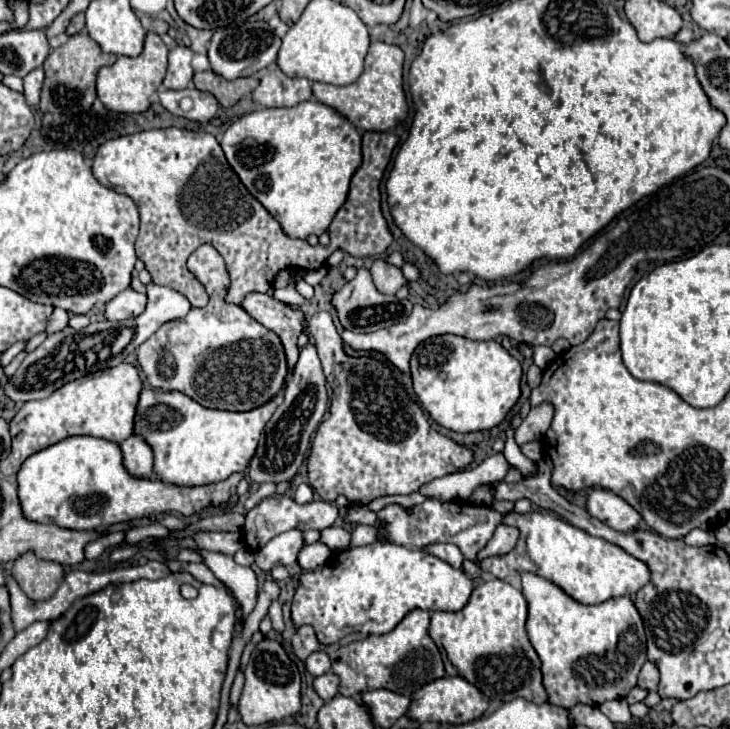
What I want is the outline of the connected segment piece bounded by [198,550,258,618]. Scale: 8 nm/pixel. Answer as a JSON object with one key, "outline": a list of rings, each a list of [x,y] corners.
{"outline":[[[198,550],[198,552],[204,558],[204,564],[214,572],[214,576],[230,588],[230,594],[242,606],[244,618],[246,618],[252,612],[252,608],[256,606],[258,580],[256,580],[254,570],[236,564],[234,558],[226,556],[226,554],[208,552],[208,550]]]}

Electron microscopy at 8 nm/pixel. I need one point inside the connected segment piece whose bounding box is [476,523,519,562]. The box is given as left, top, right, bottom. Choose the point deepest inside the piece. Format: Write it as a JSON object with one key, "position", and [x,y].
{"position":[505,537]}

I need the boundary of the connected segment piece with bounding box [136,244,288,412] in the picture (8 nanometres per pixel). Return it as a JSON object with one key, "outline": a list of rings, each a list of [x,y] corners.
{"outline":[[[202,244],[200,248],[196,248],[190,254],[186,266],[198,278],[198,282],[202,282],[202,286],[206,288],[210,296],[208,306],[192,308],[184,318],[162,324],[154,336],[150,336],[144,344],[138,346],[136,356],[138,356],[138,364],[142,372],[146,374],[146,380],[156,390],[184,392],[186,396],[190,396],[204,408],[248,412],[248,410],[256,410],[258,406],[264,406],[282,390],[288,376],[288,362],[286,362],[280,338],[268,328],[264,328],[262,324],[258,324],[242,306],[228,304],[224,300],[226,290],[230,285],[230,277],[224,259],[214,246]]]}

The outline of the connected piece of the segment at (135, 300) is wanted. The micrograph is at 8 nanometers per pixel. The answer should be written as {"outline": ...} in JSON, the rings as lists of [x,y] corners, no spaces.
{"outline":[[[126,288],[106,304],[104,316],[106,320],[122,322],[122,320],[142,314],[144,308],[146,308],[146,294],[138,294],[132,288]]]}

